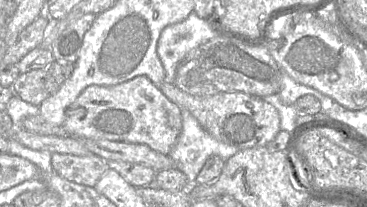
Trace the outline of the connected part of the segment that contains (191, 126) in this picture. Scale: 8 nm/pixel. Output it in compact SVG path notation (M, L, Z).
M181 109L181 116L182 131L168 155L174 161L175 168L186 175L190 185L195 184L209 157L219 156L226 162L239 150L212 137L187 109Z

